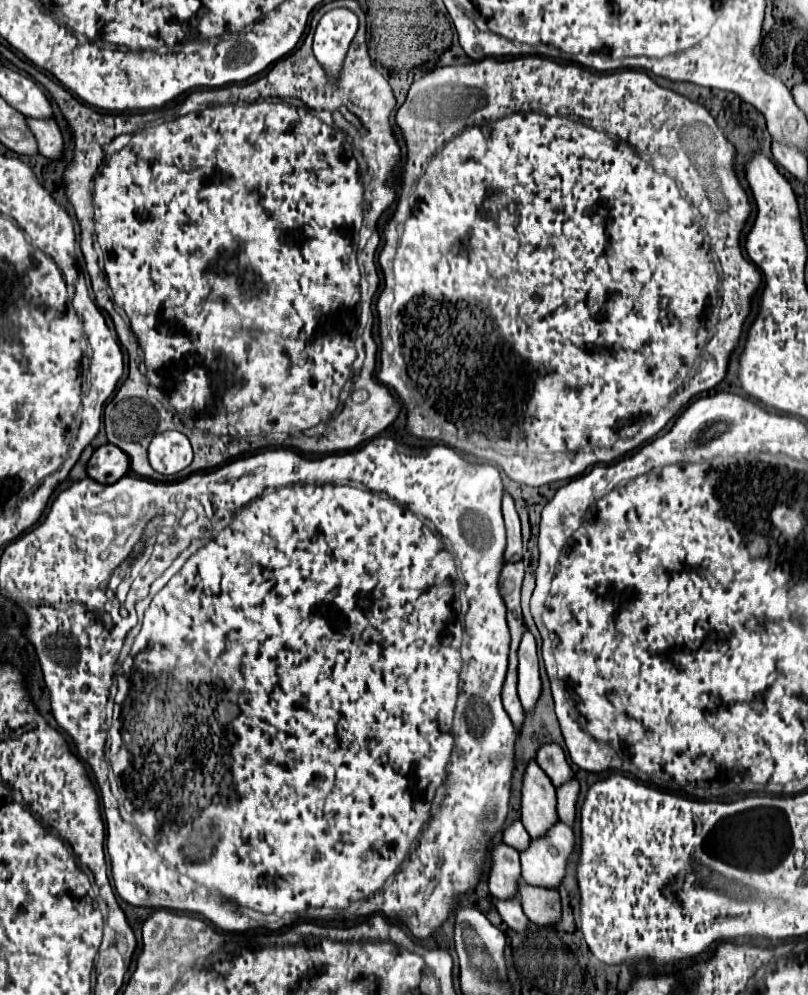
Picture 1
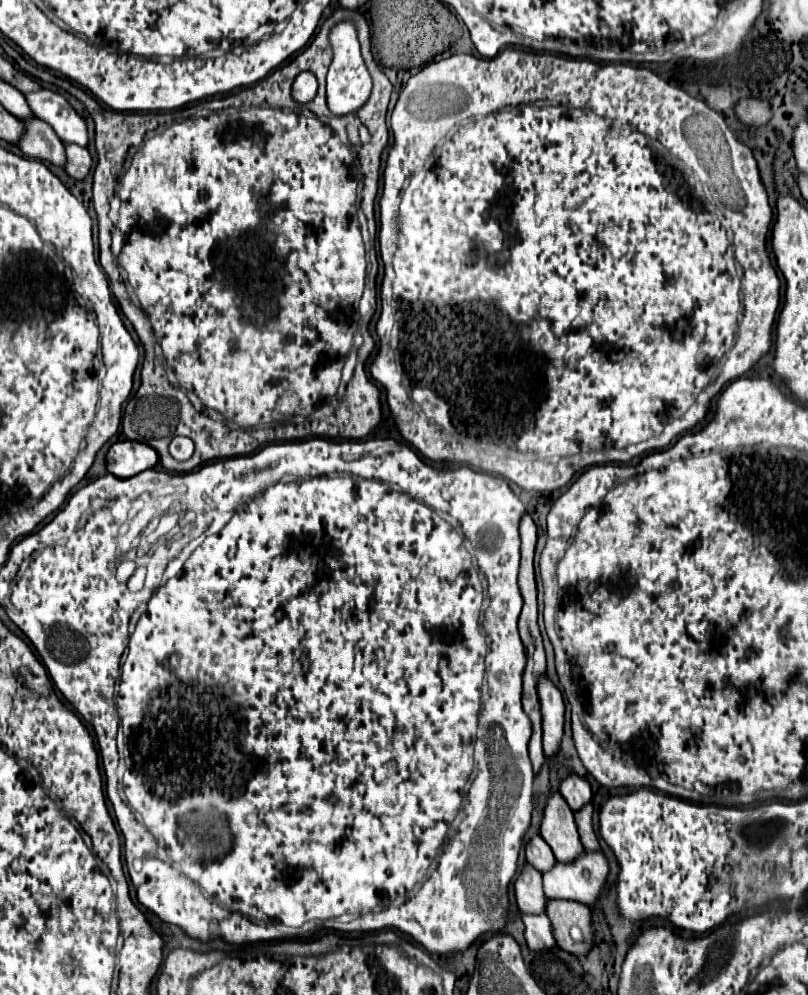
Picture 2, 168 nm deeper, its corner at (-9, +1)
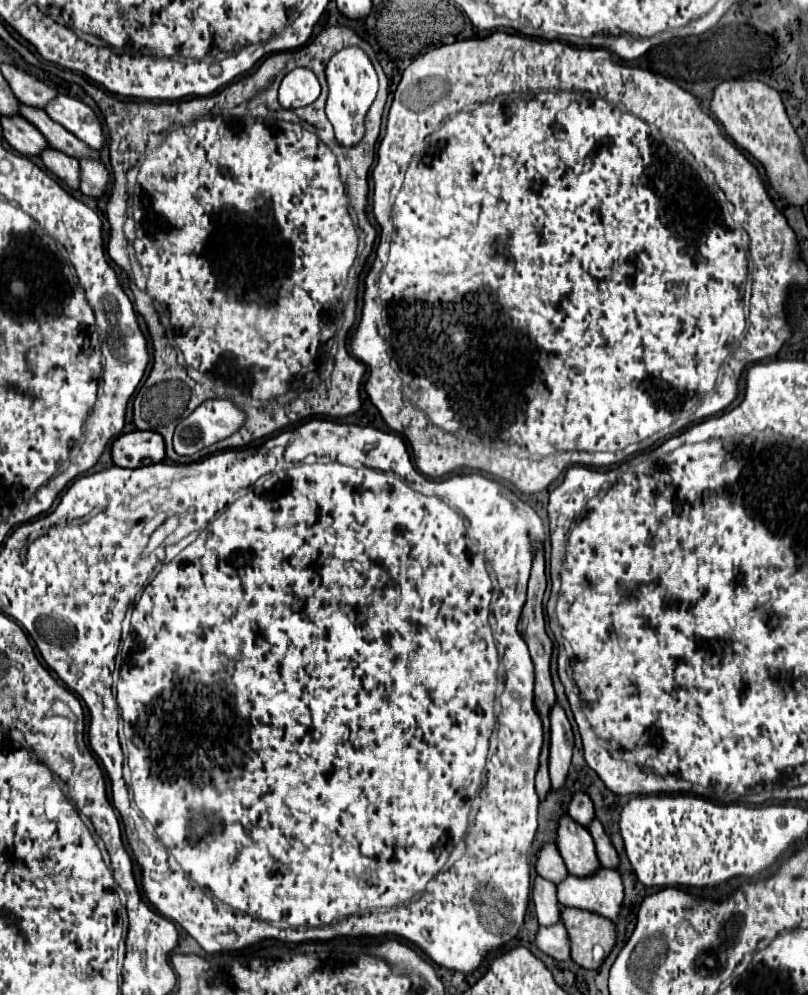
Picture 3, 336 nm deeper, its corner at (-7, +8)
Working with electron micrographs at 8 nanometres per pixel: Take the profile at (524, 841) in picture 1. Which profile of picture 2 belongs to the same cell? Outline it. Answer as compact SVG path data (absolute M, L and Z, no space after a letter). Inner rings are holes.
M534 835L526 843L526 861L544 873L556 863L556 857L544 839L540 835Z

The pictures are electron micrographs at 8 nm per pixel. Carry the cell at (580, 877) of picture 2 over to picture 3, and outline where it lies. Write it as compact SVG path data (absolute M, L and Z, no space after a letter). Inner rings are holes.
M600 868L588 878L568 876L558 884L558 900L566 908L586 910L616 922L624 902L622 878L608 868Z

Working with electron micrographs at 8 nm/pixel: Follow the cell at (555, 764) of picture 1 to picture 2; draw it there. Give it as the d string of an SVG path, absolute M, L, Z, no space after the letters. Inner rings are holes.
M570 773L560 781L560 793L566 799L566 803L570 805L570 809L574 809L574 811L580 809L582 805L586 805L592 797L590 783L576 773Z

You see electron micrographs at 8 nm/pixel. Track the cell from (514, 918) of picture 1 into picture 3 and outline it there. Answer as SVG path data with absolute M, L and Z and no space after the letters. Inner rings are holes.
M564 924L540 928L536 936L536 944L542 952L546 952L556 960L570 960L570 940Z

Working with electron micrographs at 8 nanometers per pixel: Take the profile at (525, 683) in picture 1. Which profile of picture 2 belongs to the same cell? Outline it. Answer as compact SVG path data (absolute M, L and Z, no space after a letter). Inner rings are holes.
M548 675L540 677L540 685L536 685L540 697L540 713L542 713L542 731L544 731L544 753L552 757L558 751L564 727L564 701L558 687L550 681Z

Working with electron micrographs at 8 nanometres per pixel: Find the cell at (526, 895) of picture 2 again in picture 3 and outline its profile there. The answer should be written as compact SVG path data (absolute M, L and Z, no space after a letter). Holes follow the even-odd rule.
M536 878L532 888L532 900L536 906L536 916L540 926L554 926L562 920L560 902L556 898L556 886L544 878Z

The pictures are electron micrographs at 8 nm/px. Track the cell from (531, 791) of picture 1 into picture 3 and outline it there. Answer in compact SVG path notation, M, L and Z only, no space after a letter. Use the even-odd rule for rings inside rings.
M570 816L560 818L556 846L566 862L568 872L574 876L594 874L594 868L600 866L590 832L584 826L572 822Z

